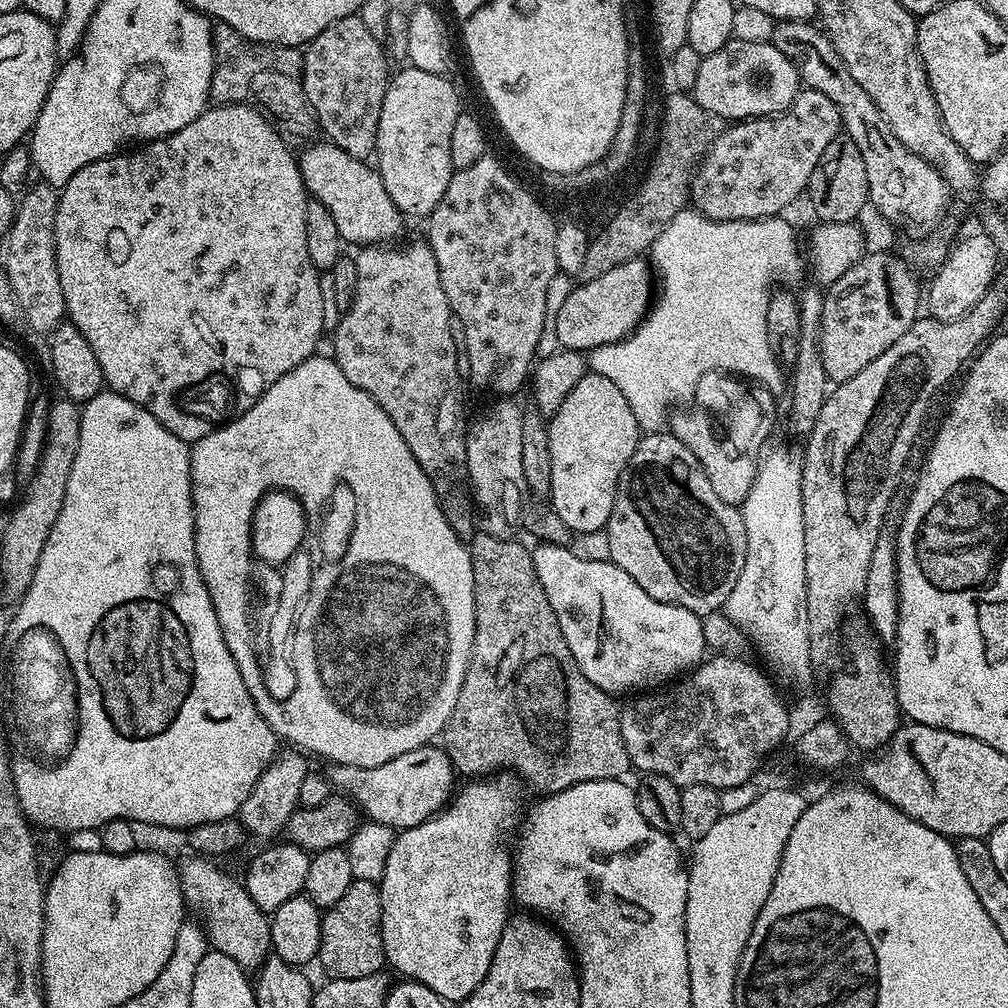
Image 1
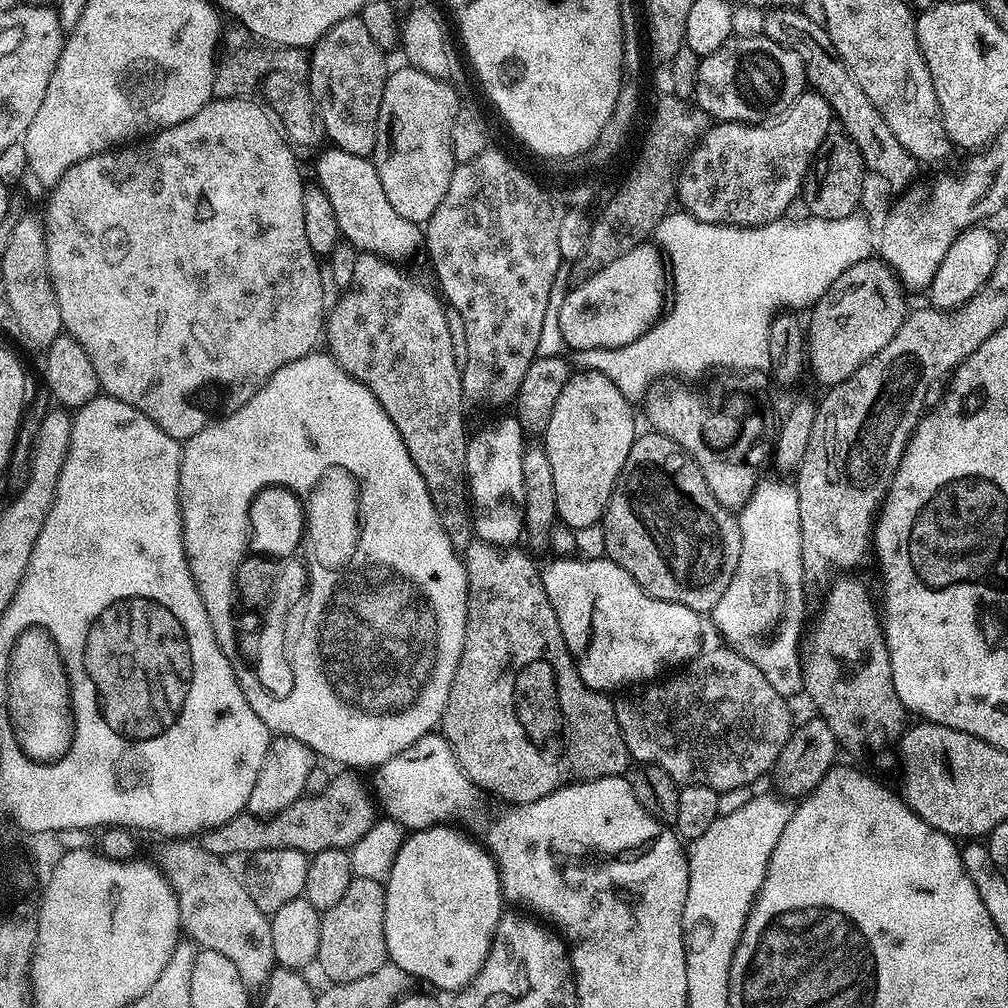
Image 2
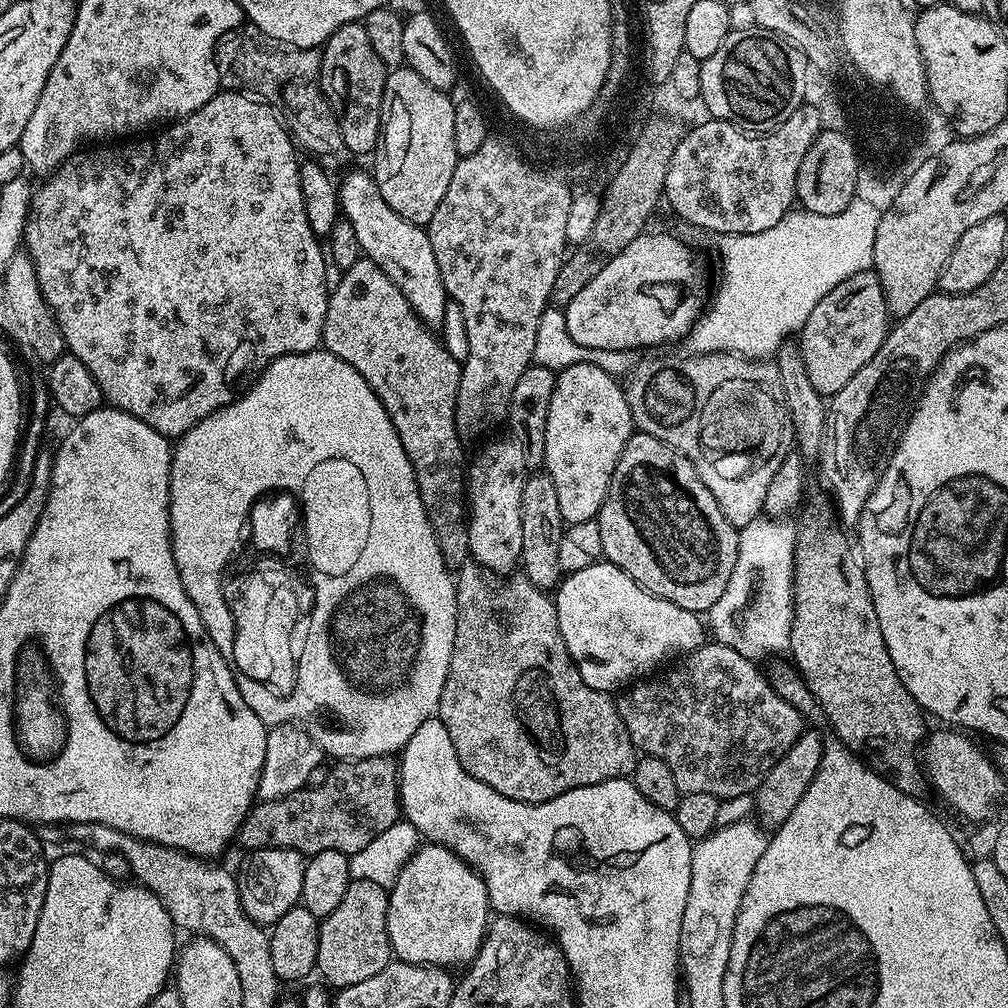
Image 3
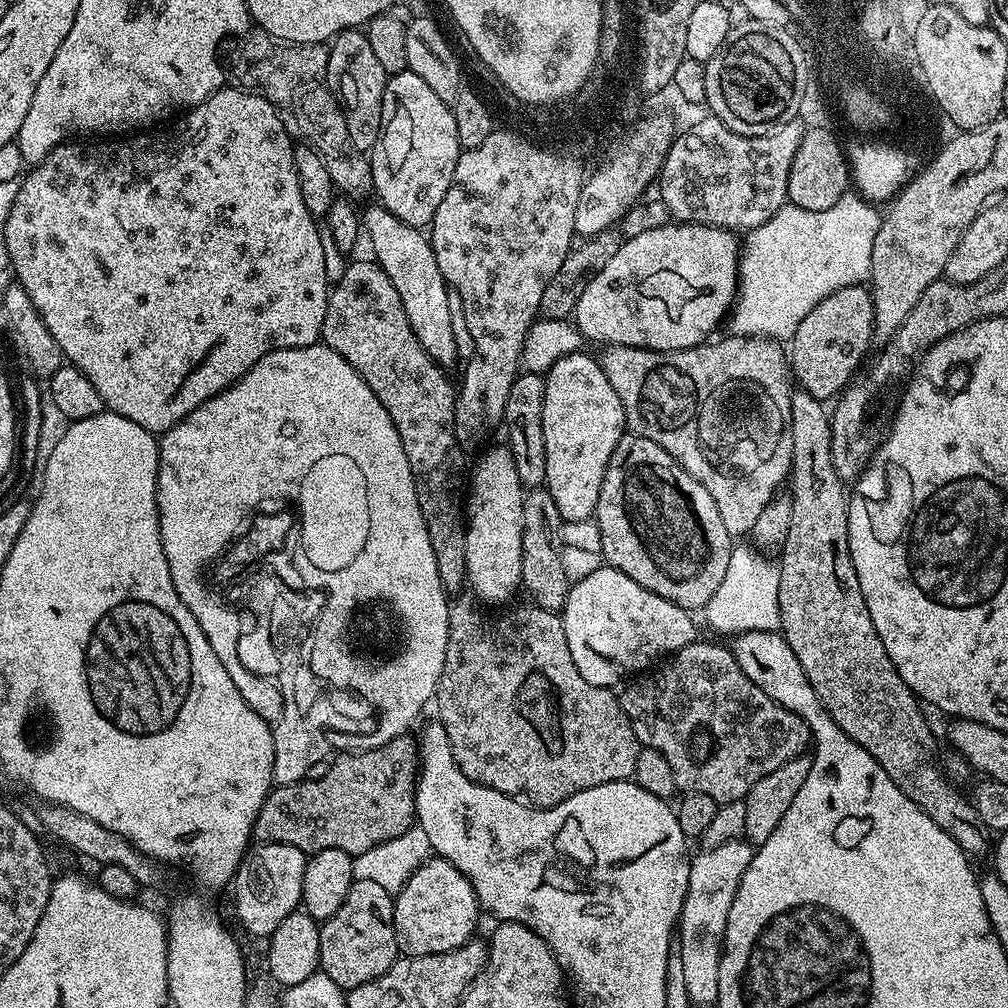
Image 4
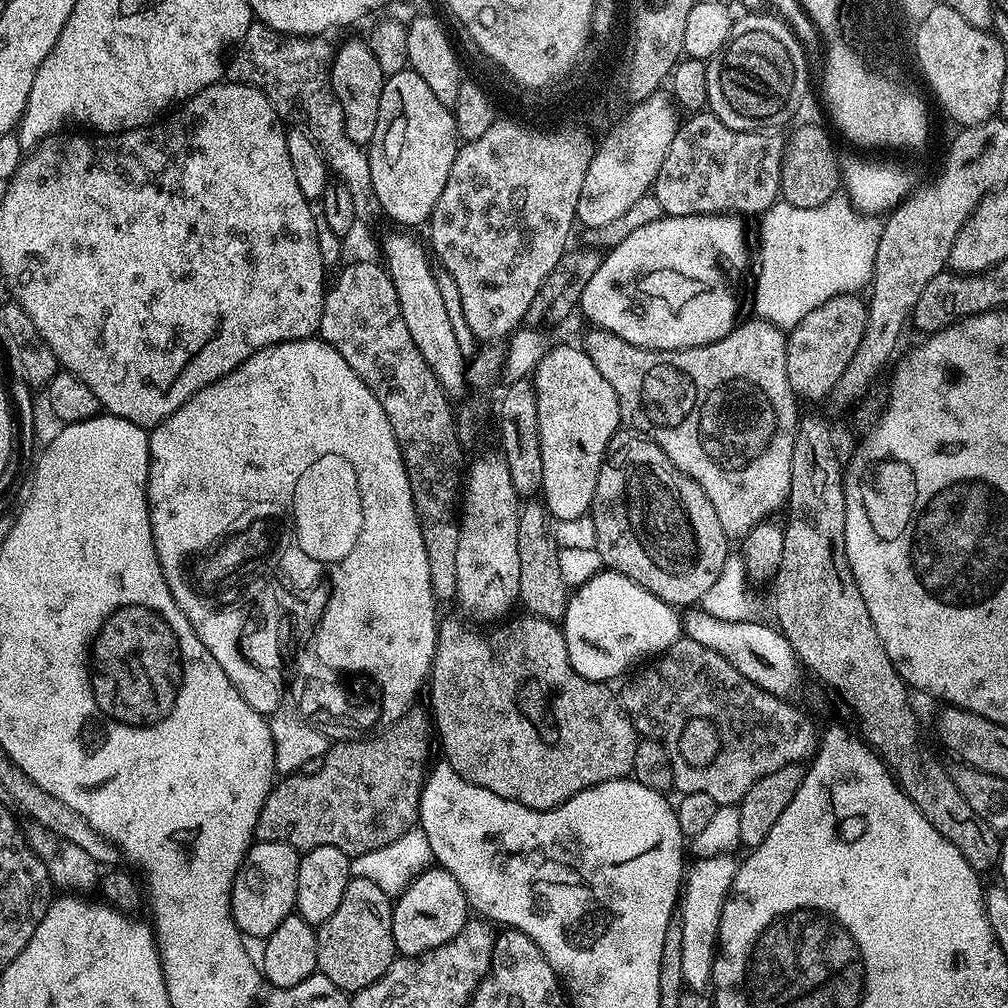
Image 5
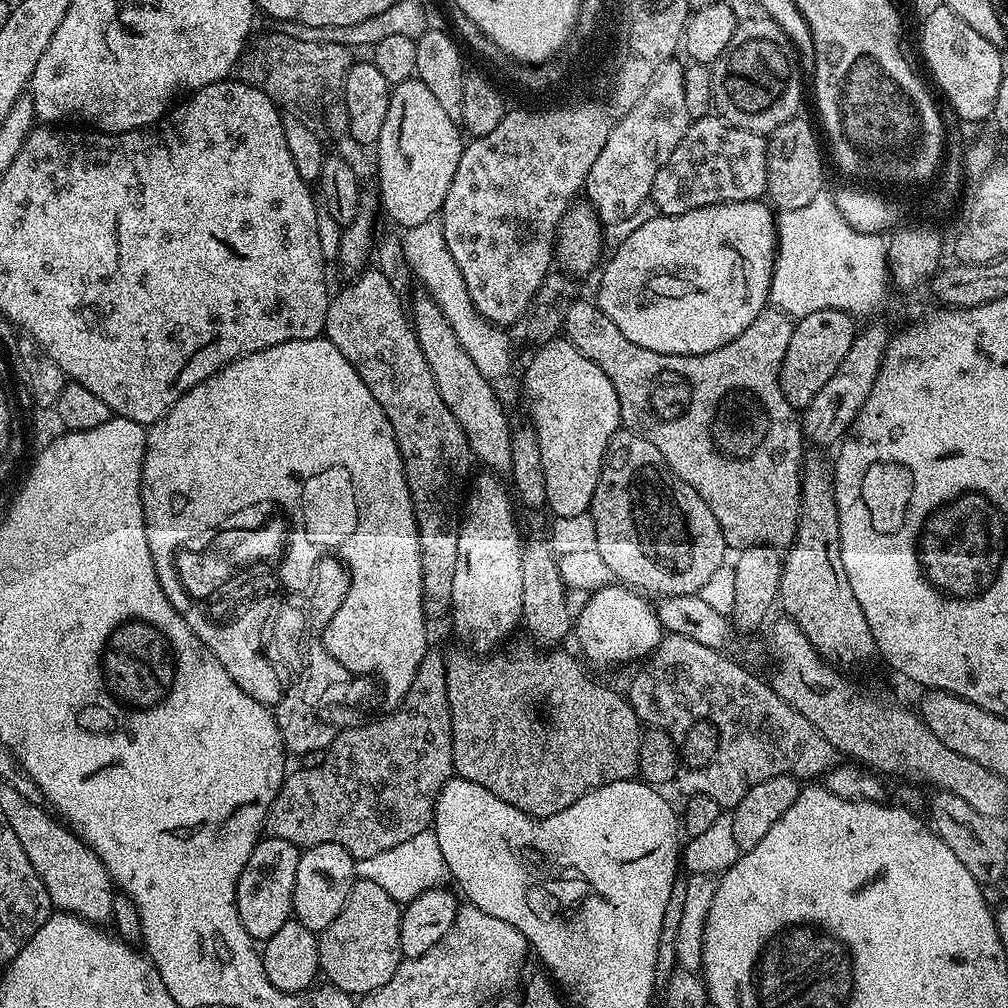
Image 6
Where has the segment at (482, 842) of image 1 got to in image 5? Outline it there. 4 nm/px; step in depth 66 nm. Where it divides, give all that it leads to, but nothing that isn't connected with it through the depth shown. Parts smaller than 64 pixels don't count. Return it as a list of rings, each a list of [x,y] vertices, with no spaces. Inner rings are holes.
[[[439,866],[429,867],[428,871],[416,877],[409,884],[407,890],[395,897],[392,905],[392,929],[394,930],[397,953],[400,956],[421,956],[423,952],[434,950],[438,946],[450,942],[450,938],[459,934],[469,919],[468,899],[462,890],[462,886],[458,886],[458,882],[444,868]]]

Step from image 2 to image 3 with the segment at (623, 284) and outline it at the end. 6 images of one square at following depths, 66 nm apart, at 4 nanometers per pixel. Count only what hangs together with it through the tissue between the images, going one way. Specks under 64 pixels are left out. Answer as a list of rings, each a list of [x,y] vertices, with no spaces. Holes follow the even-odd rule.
[[[668,232],[642,234],[626,246],[590,282],[574,294],[572,301],[563,309],[566,330],[578,346],[590,346],[611,352],[632,352],[636,348],[652,348],[655,344],[668,344],[671,340],[683,341],[700,318],[700,280],[696,277],[696,264],[688,248],[680,244],[676,236]]]

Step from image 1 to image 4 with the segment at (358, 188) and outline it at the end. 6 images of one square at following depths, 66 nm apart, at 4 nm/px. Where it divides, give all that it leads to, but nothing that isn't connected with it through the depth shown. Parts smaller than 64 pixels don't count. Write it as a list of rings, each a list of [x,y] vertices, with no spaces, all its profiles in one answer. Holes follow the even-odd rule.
[[[382,206],[375,207],[368,213],[365,211],[362,216],[366,240],[372,243],[371,255],[388,275],[390,282],[394,282],[394,290],[398,290],[398,298],[402,298],[402,310],[406,310],[406,319],[410,321],[410,330],[414,330],[414,338],[422,342],[426,354],[430,354],[435,364],[445,370],[451,369],[451,364],[457,363],[458,357],[454,326],[450,322],[450,289],[438,270],[432,241],[421,229],[411,228],[406,222],[390,214],[390,210]]]

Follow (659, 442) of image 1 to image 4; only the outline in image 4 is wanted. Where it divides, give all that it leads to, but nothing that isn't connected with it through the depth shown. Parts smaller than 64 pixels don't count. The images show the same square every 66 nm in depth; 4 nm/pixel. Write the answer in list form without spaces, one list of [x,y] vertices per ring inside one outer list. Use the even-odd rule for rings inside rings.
[[[635,434],[621,435],[620,441],[616,443],[610,454],[610,462],[606,466],[606,474],[602,478],[602,490],[598,494],[598,506],[594,513],[594,519],[598,522],[598,530],[602,530],[600,552],[608,559],[605,560],[607,567],[617,568],[622,574],[626,574],[626,578],[638,582],[638,586],[658,594],[658,598],[666,598],[670,602],[674,602],[680,608],[703,609],[705,604],[710,602],[710,598],[713,597],[718,586],[721,585],[722,578],[725,577],[726,566],[729,565],[734,547],[734,538],[726,530],[726,525],[723,524],[722,518],[718,514],[718,506],[714,506],[714,498],[710,498],[710,494],[707,492],[706,486],[702,486],[702,482],[695,480],[669,452],[662,450],[662,446],[658,446],[658,442],[650,442],[650,438]]]

